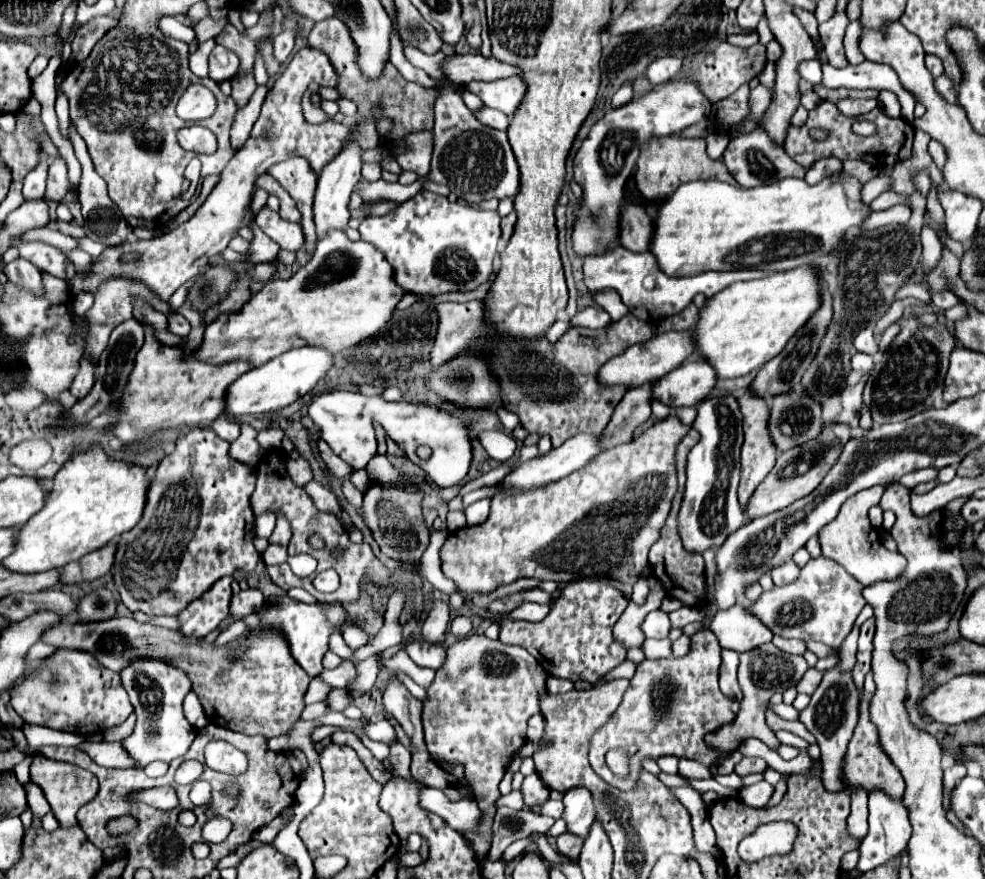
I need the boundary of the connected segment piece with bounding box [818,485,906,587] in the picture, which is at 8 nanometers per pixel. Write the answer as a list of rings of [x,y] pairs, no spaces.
[[[876,485],[872,489],[860,491],[854,497],[850,497],[840,513],[836,515],[836,519],[832,519],[820,533],[820,545],[822,545],[822,555],[840,563],[856,581],[860,581],[864,587],[874,585],[878,581],[894,581],[898,579],[904,569],[906,569],[906,561],[900,553],[892,553],[888,549],[882,547],[880,543],[880,535],[876,529],[872,529],[870,519],[868,519],[868,511],[878,505],[882,493],[884,493],[884,485]]]

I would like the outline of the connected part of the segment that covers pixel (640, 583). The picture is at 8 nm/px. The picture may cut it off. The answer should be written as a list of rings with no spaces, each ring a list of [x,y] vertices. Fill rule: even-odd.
[[[644,567],[644,573],[640,575],[640,579],[634,583],[634,593],[632,593],[632,601],[634,603],[644,603],[646,595],[648,595],[648,581],[646,577],[652,577],[650,567]]]

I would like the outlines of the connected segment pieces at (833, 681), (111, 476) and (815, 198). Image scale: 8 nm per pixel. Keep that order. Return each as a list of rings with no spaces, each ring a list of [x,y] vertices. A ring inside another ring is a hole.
[[[840,661],[828,669],[818,685],[818,689],[812,695],[810,705],[800,713],[800,721],[806,725],[806,729],[816,737],[820,749],[822,749],[822,767],[824,777],[822,783],[828,791],[844,791],[842,783],[842,757],[846,753],[846,745],[852,739],[854,727],[858,725],[860,715],[860,695],[862,691],[856,687],[852,679],[852,671],[840,671]]]
[[[92,445],[90,451],[74,455],[56,473],[54,487],[48,493],[42,511],[38,511],[36,517],[32,517],[24,527],[18,529],[16,537],[18,541],[14,545],[14,551],[2,561],[2,567],[14,573],[42,573],[50,569],[60,569],[66,563],[76,561],[86,553],[104,547],[110,539],[120,537],[120,533],[132,529],[140,521],[146,501],[146,489],[148,481],[146,481],[146,471],[142,467],[110,461],[106,453],[100,449],[100,445]]]
[[[840,173],[834,177],[828,177],[824,181],[820,181],[818,185],[808,185],[804,179],[796,179],[796,177],[788,177],[784,181],[772,183],[772,185],[760,185],[760,187],[752,187],[752,189],[744,189],[744,187],[732,187],[728,183],[716,181],[716,179],[706,179],[706,181],[690,181],[680,185],[668,199],[664,199],[660,205],[656,205],[656,217],[654,217],[654,233],[648,245],[648,251],[654,255],[658,267],[662,273],[666,273],[668,277],[692,277],[692,275],[700,275],[706,271],[738,271],[738,269],[760,269],[760,271],[788,271],[788,269],[796,269],[800,265],[810,265],[820,261],[824,255],[828,255],[828,251],[840,243],[840,235],[844,235],[850,227],[860,227],[862,221],[866,219],[866,215],[870,213],[868,205],[862,203],[860,199],[860,187],[862,183],[858,183],[856,179]]]

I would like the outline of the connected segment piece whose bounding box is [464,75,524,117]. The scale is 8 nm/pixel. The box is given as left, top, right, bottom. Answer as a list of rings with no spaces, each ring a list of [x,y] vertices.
[[[518,75],[496,81],[472,81],[464,87],[478,95],[486,107],[498,109],[508,117],[516,111],[516,105],[520,105],[520,101],[524,99],[524,81]]]

